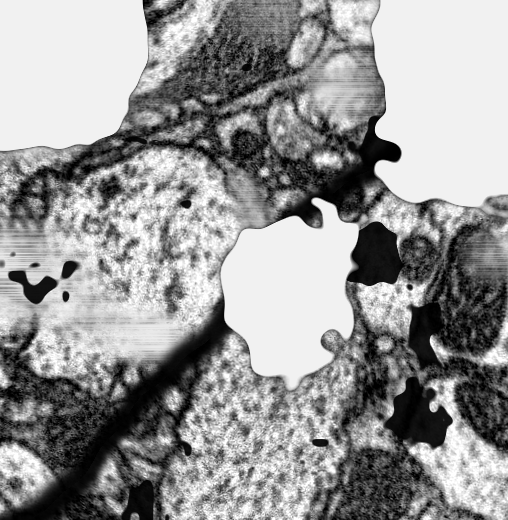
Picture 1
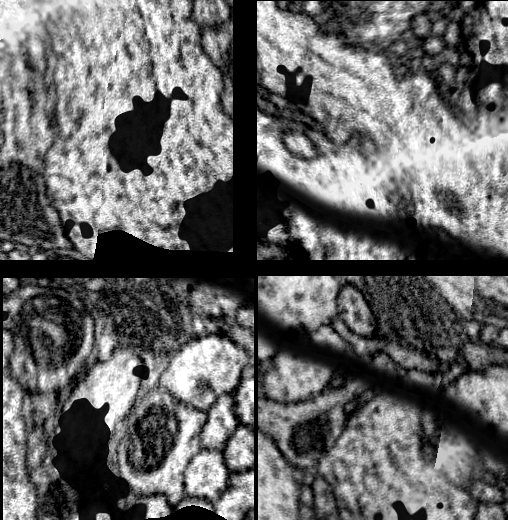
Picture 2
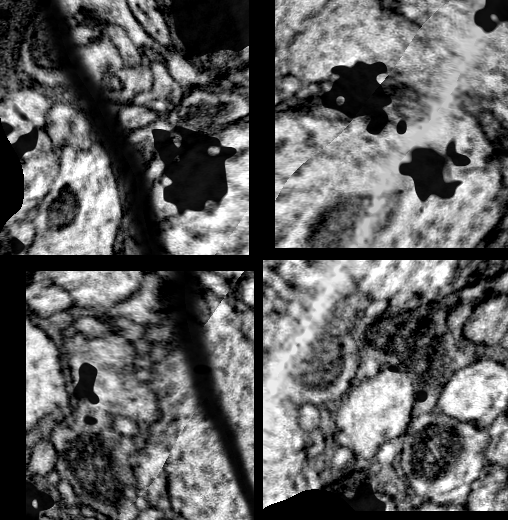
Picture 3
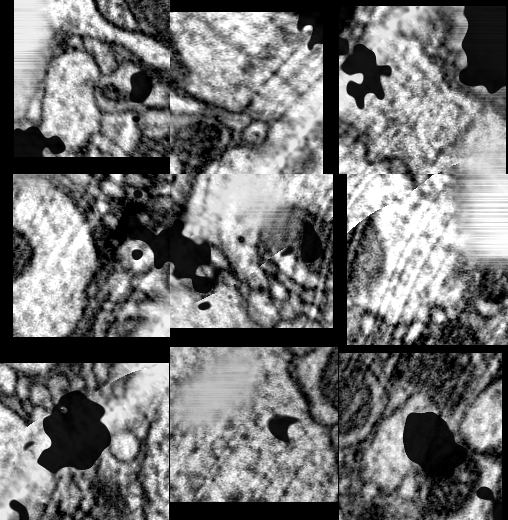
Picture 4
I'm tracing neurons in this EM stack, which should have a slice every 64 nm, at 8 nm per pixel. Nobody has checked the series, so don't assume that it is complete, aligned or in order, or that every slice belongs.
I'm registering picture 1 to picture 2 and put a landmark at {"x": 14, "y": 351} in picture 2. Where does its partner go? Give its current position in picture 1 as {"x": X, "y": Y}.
{"x": 168, "y": 432}

